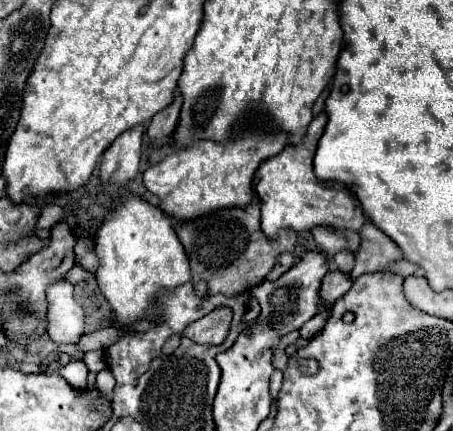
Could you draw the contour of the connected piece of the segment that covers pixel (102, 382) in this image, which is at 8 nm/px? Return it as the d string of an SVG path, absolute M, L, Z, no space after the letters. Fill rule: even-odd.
M105 368L101 374L97 374L97 386L101 392L105 392L107 398L111 398L113 394L113 386L115 386L115 380L113 380L113 374L109 368Z

